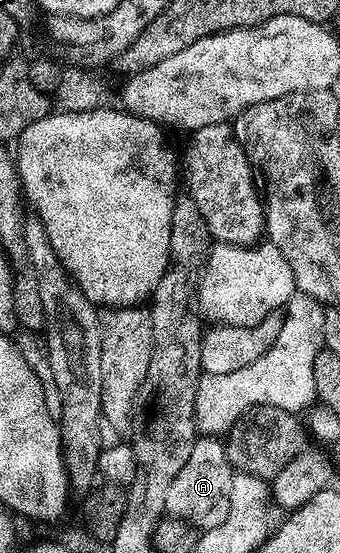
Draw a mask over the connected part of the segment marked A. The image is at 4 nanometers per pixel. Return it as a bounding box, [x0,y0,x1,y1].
[167,438,235,529]

